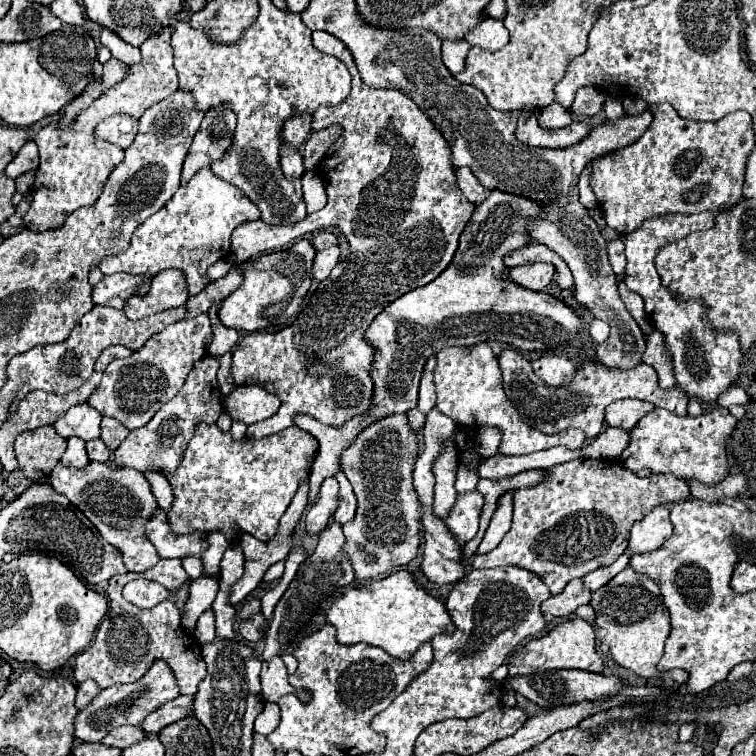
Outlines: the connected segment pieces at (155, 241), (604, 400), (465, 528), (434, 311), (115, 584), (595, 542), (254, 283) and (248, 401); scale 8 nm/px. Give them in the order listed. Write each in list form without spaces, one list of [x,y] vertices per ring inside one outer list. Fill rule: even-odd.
[[[209,167],[199,169],[193,179],[181,185],[175,195],[149,219],[145,219],[133,233],[131,245],[119,255],[105,257],[99,263],[103,275],[131,273],[145,275],[149,281],[165,269],[181,269],[187,281],[189,297],[195,297],[211,283],[207,269],[229,255],[231,233],[237,225],[261,219],[261,211],[237,187],[221,181]]]
[[[585,345],[581,347],[581,368],[577,368],[576,376],[573,381],[560,387],[548,387],[531,371],[531,365],[527,363],[527,359],[513,349],[505,349],[499,355],[499,367],[503,371],[503,385],[505,385],[505,393],[507,397],[515,403],[515,407],[519,409],[519,415],[525,423],[529,423],[531,427],[553,435],[561,429],[569,429],[569,427],[577,427],[585,433],[585,437],[595,437],[603,431],[603,411],[609,403],[617,401],[617,399],[643,399],[653,403],[655,407],[663,407],[669,409],[677,415],[685,415],[687,413],[687,393],[681,393],[677,387],[673,389],[661,389],[657,385],[657,373],[651,365],[639,363],[633,369],[609,369],[603,367],[595,361],[595,347],[593,345]]]
[[[479,491],[459,493],[453,509],[443,519],[449,533],[457,539],[457,543],[467,543],[475,537],[479,527],[479,515],[483,509],[483,495]]]
[[[491,191],[491,195],[475,209],[473,217],[469,219],[469,225],[463,229],[461,239],[459,239],[459,249],[453,257],[453,263],[429,285],[423,285],[419,289],[413,289],[387,305],[371,323],[371,327],[365,331],[365,341],[373,345],[375,355],[373,355],[373,401],[369,407],[369,413],[361,415],[359,419],[347,421],[343,427],[325,427],[319,421],[315,421],[309,415],[299,413],[293,423],[311,433],[319,441],[319,453],[315,457],[315,463],[311,467],[311,479],[309,479],[309,501],[315,499],[319,493],[321,481],[327,477],[333,477],[339,471],[339,459],[343,449],[347,449],[353,439],[371,423],[391,415],[391,413],[407,413],[417,405],[417,387],[419,379],[423,373],[423,367],[429,357],[437,355],[445,347],[453,345],[477,345],[481,341],[499,341],[505,345],[511,345],[513,349],[521,351],[543,351],[543,349],[555,349],[559,343],[565,343],[573,339],[581,329],[581,319],[573,309],[569,309],[563,301],[547,295],[547,293],[537,293],[523,289],[515,283],[511,283],[505,275],[505,265],[503,265],[503,255],[509,251],[515,251],[523,245],[527,245],[529,233],[527,233],[527,221],[531,215],[541,213],[541,205],[537,205],[531,199],[525,197],[515,197],[503,191]]]
[[[161,559],[153,569],[147,569],[145,573],[127,573],[127,575],[115,575],[109,581],[107,587],[107,599],[109,599],[109,609],[97,629],[93,645],[79,653],[75,657],[75,681],[81,683],[85,679],[93,679],[101,689],[111,687],[115,683],[133,683],[139,681],[153,665],[155,659],[163,659],[171,669],[173,675],[177,677],[181,695],[195,695],[197,693],[197,683],[205,677],[205,661],[201,657],[201,645],[197,639],[183,629],[181,625],[181,615],[177,609],[175,601],[161,601],[153,609],[141,609],[131,605],[121,597],[123,587],[133,581],[133,579],[149,579],[149,581],[159,581],[169,591],[179,589],[179,585],[189,581],[189,575],[181,567],[179,559]]]
[[[607,459],[567,461],[561,465],[549,467],[541,485],[519,489],[515,493],[515,499],[513,499],[515,511],[513,511],[511,529],[493,551],[485,555],[477,555],[473,559],[473,567],[491,569],[499,565],[517,565],[541,577],[541,581],[549,587],[551,595],[557,595],[565,589],[565,585],[571,579],[585,577],[587,573],[617,561],[617,557],[627,549],[629,529],[633,527],[633,521],[639,521],[647,511],[651,511],[657,505],[673,505],[687,497],[691,497],[689,485],[683,479],[677,479],[673,475],[653,473],[649,477],[637,477],[629,469]]]
[[[297,241],[285,251],[267,253],[241,265],[243,283],[237,291],[233,291],[219,303],[221,323],[237,331],[283,329],[285,325],[289,325],[293,315],[297,315],[305,293],[309,291],[313,257],[315,249],[311,241]]]
[[[237,387],[225,401],[225,411],[247,425],[273,417],[279,409],[279,397],[267,393],[261,387]]]

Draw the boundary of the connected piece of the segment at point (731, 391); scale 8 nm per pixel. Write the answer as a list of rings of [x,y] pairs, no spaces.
[[[731,385],[731,387],[727,389],[727,393],[723,393],[717,401],[719,401],[721,407],[729,407],[729,405],[745,405],[745,403],[747,403],[747,395],[745,395],[745,391],[743,391],[741,387]]]

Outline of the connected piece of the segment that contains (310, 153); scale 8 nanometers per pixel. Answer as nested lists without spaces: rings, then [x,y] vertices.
[[[333,125],[333,127],[327,127],[323,131],[317,131],[313,133],[307,143],[305,143],[305,153],[303,153],[303,165],[305,165],[305,171],[313,171],[319,161],[323,159],[325,155],[325,149],[331,147],[341,135],[341,127],[339,125]]]

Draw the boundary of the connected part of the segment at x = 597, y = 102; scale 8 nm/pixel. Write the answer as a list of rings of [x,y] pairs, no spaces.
[[[581,87],[575,93],[575,101],[571,105],[571,113],[579,115],[579,117],[593,117],[595,113],[599,113],[599,109],[605,103],[605,93],[595,89],[595,87]]]

